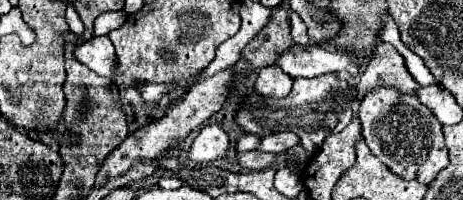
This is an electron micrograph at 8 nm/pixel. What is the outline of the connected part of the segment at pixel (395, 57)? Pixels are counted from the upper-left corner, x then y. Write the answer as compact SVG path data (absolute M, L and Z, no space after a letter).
M378 43L374 47L374 57L368 61L368 69L364 71L358 87L358 99L354 103L354 109L358 109L360 99L364 99L364 93L378 85L394 85L400 91L416 93L420 87L412 75L408 73L402 55L390 45L390 43Z

